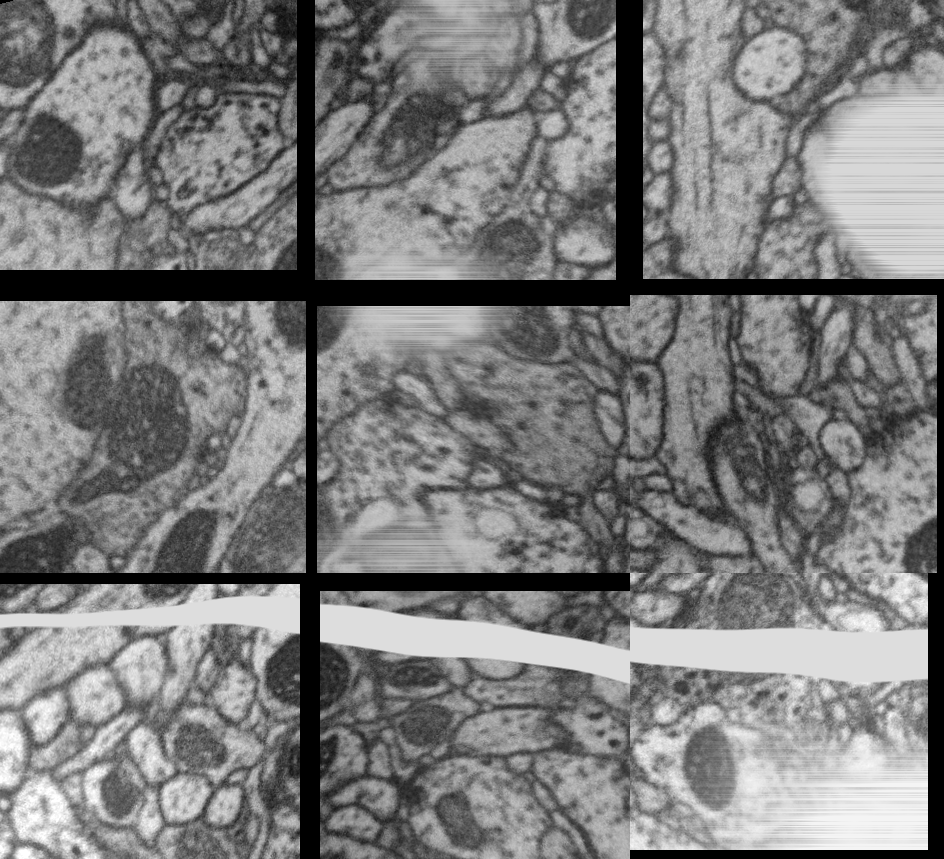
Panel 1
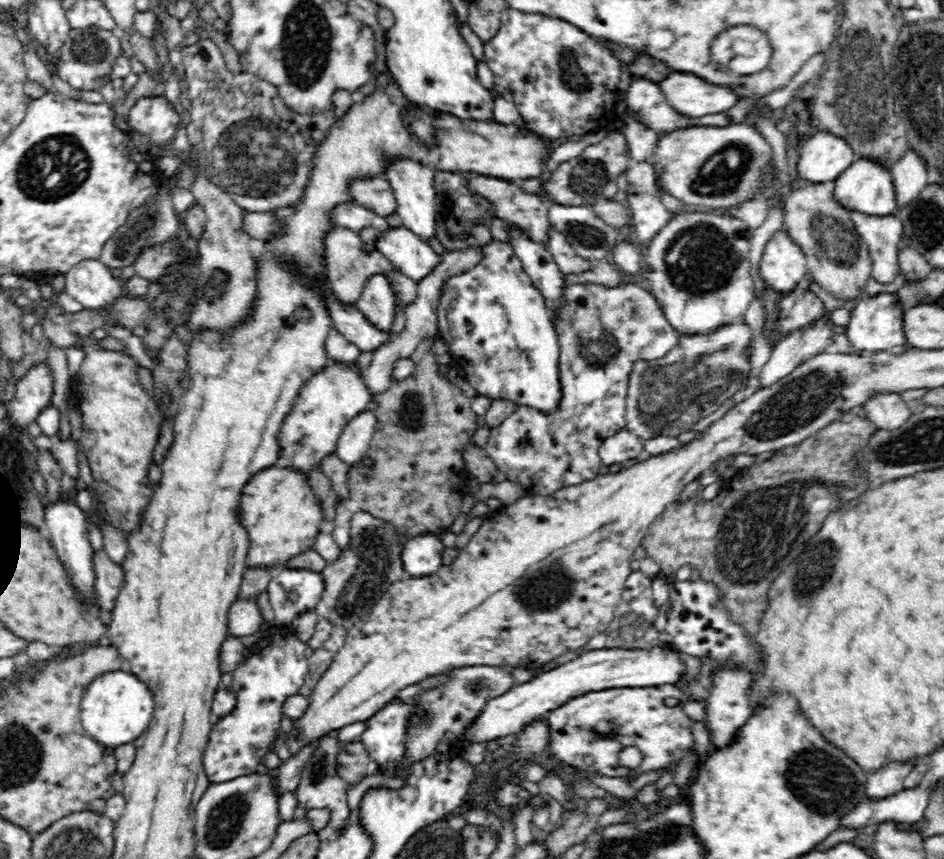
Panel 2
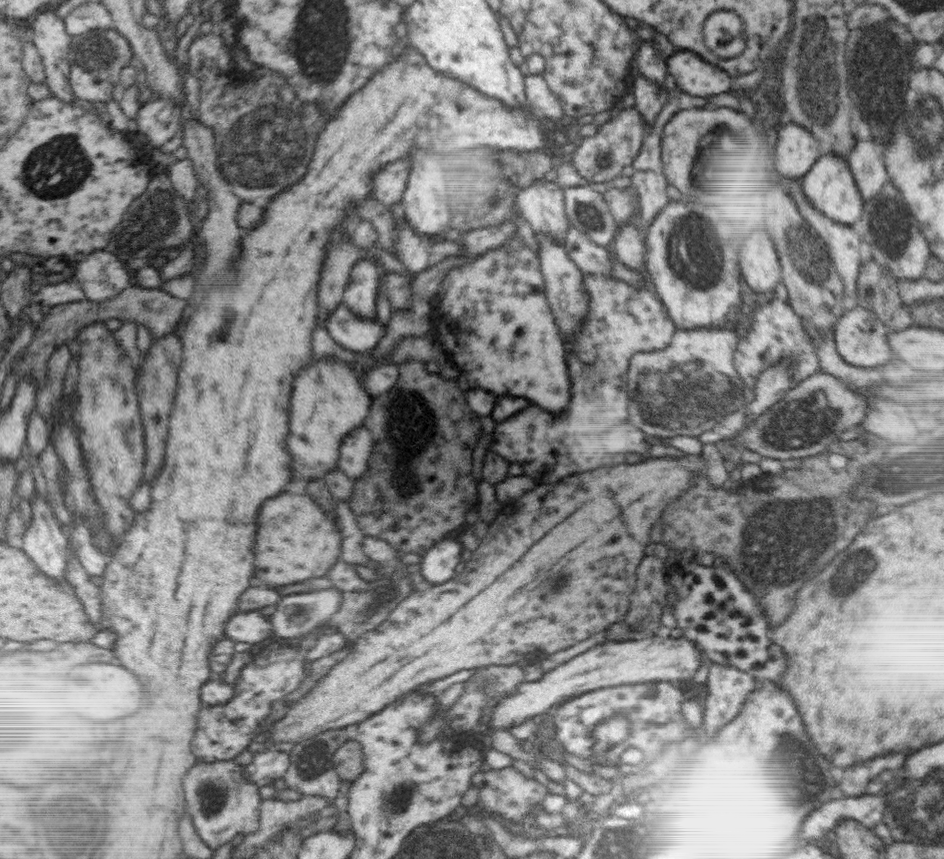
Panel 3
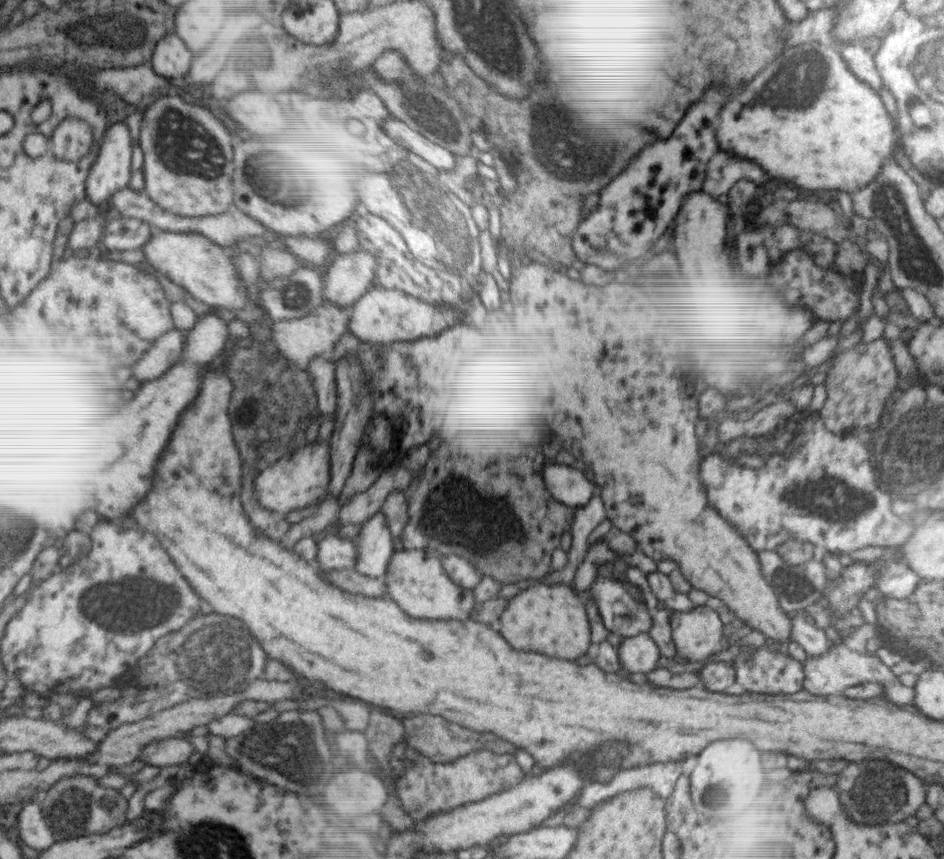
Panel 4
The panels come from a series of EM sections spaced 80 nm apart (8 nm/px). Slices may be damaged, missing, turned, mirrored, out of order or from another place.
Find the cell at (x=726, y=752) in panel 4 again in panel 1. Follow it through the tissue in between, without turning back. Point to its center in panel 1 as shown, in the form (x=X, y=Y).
(x=769, y=64)

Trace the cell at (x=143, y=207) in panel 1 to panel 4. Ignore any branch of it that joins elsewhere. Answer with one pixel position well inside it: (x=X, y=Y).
(x=723, y=170)

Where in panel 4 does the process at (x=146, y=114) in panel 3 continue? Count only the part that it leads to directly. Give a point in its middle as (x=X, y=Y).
(x=171, y=750)

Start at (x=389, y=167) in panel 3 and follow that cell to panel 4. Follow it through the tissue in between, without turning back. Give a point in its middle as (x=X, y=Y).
(x=276, y=527)

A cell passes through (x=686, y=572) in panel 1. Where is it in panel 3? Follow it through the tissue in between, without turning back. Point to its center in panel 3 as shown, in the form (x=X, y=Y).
(x=340, y=256)

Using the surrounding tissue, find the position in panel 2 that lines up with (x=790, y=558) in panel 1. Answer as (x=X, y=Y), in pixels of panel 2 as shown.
(x=206, y=210)

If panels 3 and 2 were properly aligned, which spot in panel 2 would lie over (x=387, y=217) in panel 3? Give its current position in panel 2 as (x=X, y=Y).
(x=389, y=233)

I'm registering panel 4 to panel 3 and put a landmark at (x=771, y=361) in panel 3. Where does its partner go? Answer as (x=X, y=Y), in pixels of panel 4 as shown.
(x=356, y=121)

